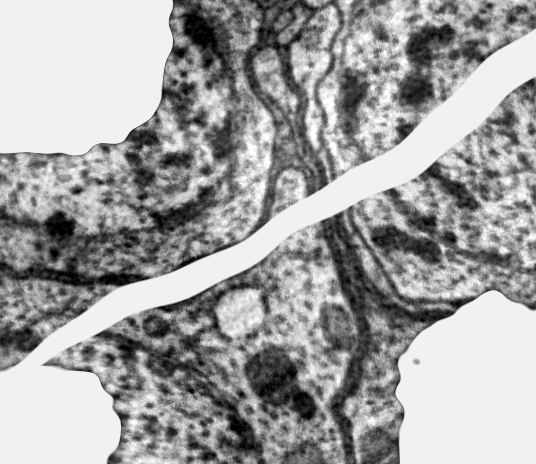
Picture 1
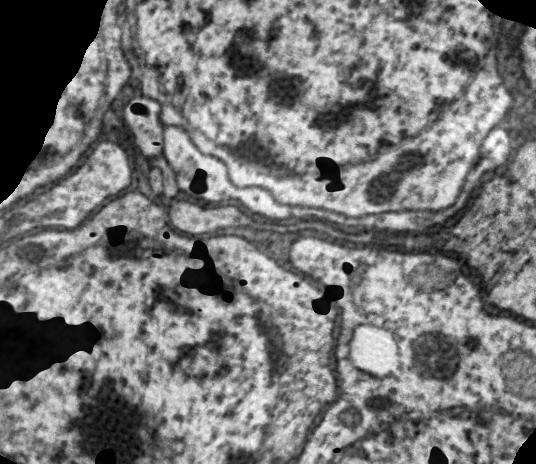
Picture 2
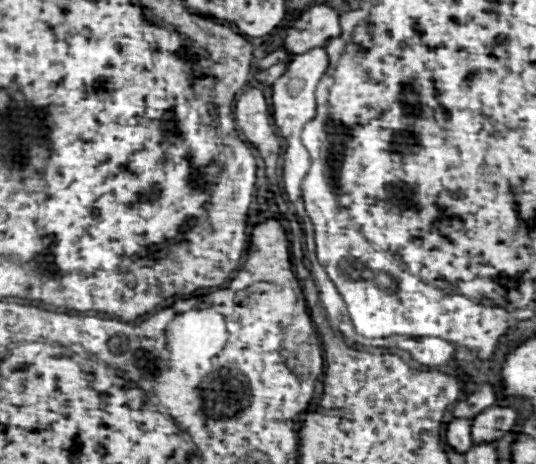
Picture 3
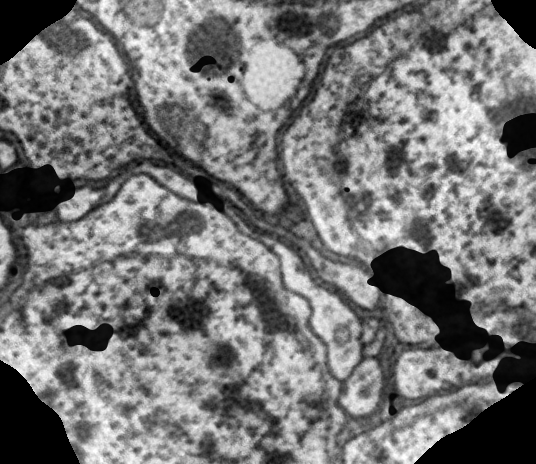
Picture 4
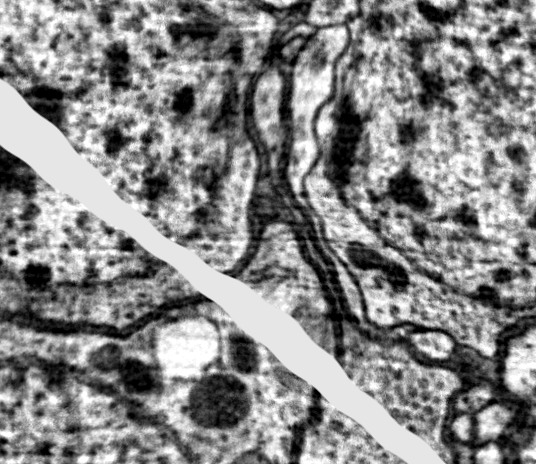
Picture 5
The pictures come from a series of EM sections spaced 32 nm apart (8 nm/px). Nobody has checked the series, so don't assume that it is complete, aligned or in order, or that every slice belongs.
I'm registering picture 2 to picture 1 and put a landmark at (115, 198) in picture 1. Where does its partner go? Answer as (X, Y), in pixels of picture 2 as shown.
(234, 405)

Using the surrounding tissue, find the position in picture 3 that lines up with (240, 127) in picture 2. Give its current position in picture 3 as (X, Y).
(353, 116)

